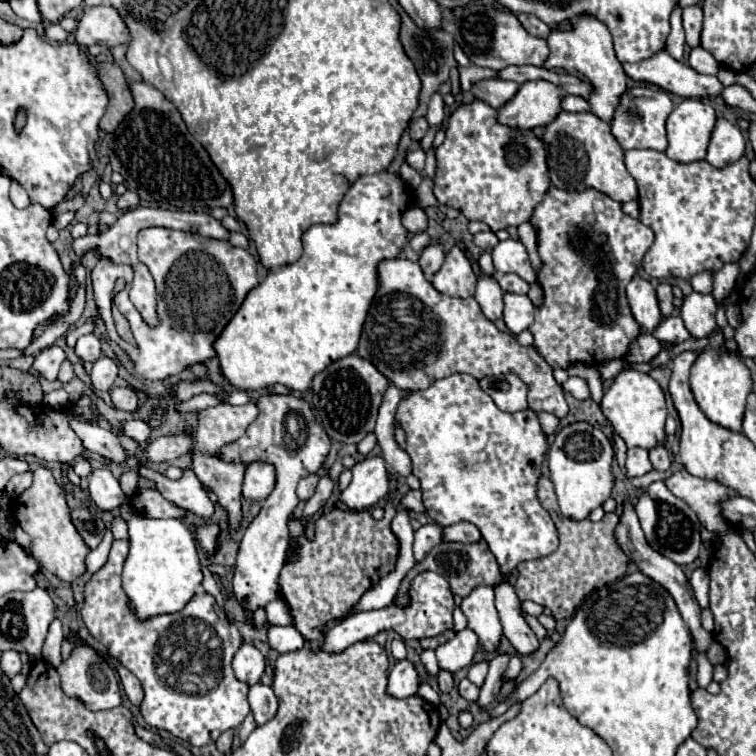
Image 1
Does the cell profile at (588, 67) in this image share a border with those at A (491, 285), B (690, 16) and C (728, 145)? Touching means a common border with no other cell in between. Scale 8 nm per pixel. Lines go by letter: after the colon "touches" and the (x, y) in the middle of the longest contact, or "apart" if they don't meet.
A: apart
B: apart
C: apart

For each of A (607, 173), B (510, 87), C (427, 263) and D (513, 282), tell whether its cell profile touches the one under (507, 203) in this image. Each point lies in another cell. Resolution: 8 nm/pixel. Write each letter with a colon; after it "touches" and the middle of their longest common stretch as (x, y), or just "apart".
A: touches (546, 161)
B: touches (485, 101)
C: apart
D: apart

